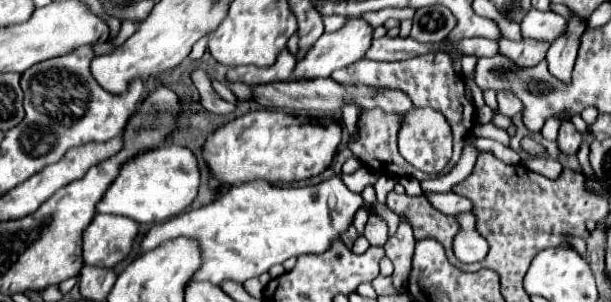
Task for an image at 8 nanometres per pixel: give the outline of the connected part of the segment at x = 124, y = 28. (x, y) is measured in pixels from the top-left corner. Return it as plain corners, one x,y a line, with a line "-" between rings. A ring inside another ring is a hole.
131,21
122,22
120,31
116,38
112,39
111,42
116,46
123,45
135,32
137,25

